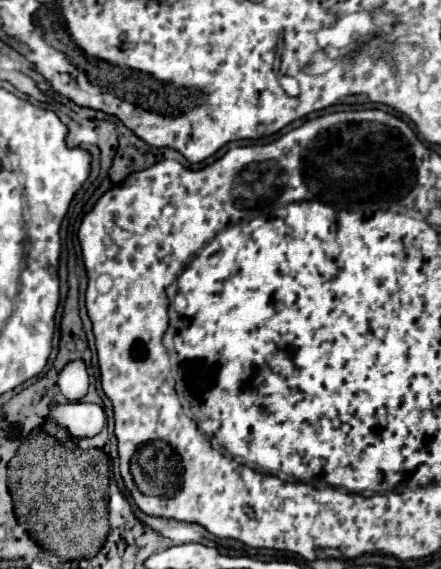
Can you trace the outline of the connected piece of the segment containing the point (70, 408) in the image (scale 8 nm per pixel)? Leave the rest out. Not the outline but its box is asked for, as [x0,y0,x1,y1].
[48,402,106,440]

